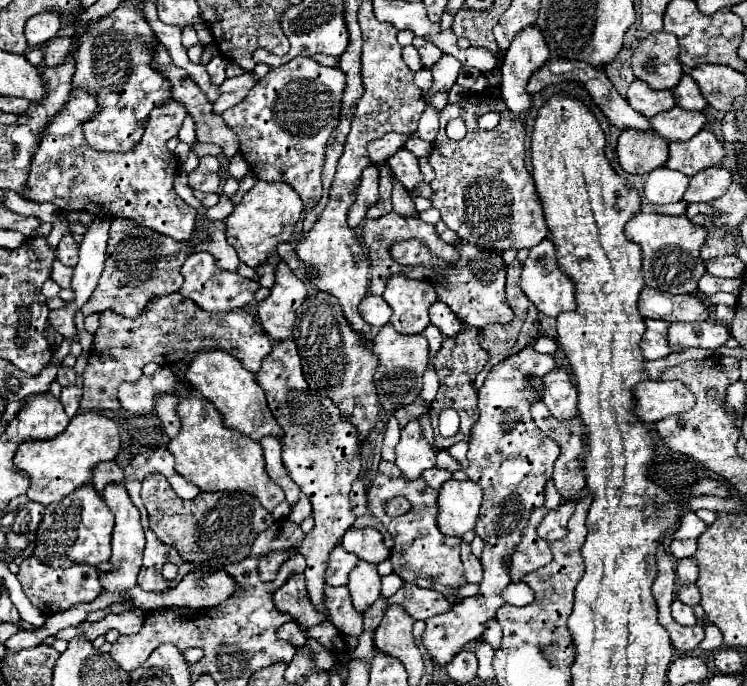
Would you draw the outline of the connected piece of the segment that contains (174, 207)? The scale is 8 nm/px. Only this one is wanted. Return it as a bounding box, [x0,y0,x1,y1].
[26,90,196,240]

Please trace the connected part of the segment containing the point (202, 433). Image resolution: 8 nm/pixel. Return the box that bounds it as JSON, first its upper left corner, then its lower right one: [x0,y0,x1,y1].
[168,390,284,512]

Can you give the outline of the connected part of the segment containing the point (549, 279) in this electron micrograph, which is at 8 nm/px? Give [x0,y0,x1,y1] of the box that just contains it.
[520,238,576,316]

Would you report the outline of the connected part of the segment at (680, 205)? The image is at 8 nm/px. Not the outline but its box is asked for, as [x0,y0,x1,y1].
[654,202,686,216]

